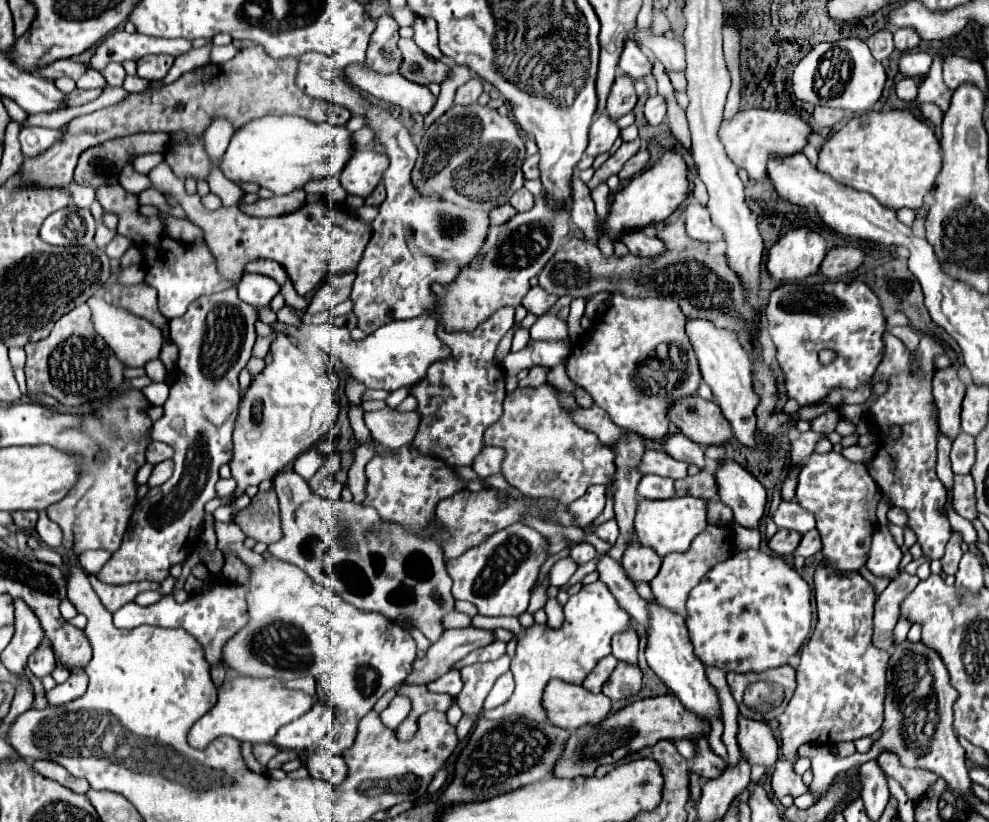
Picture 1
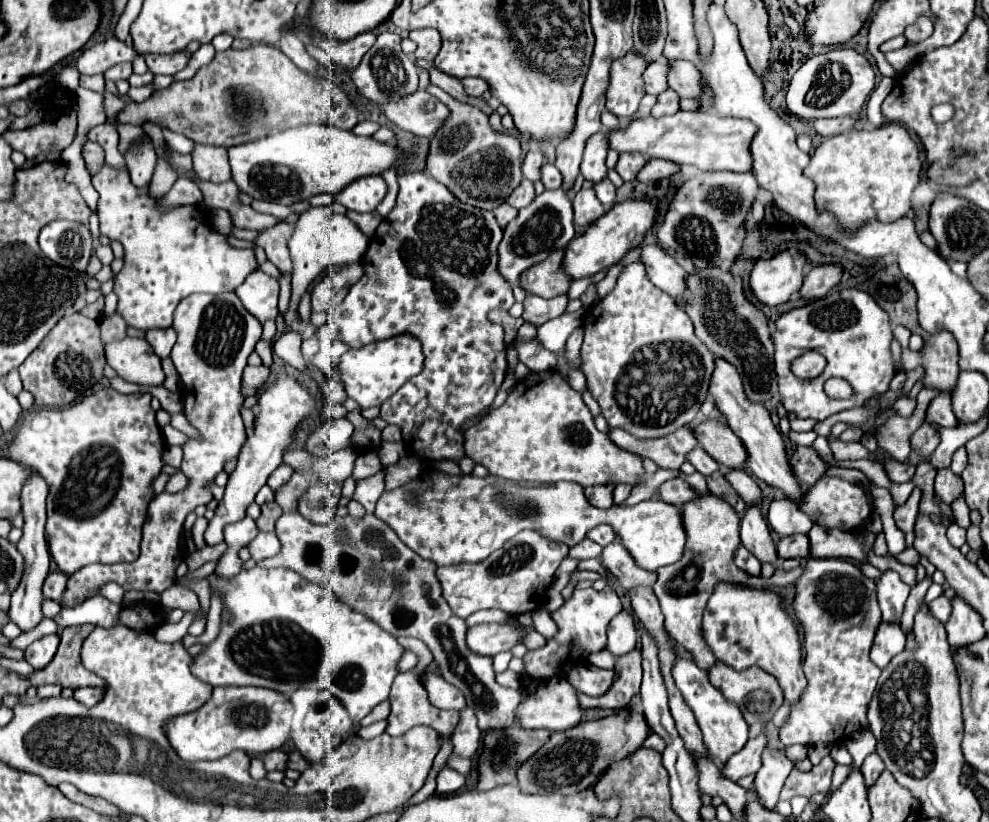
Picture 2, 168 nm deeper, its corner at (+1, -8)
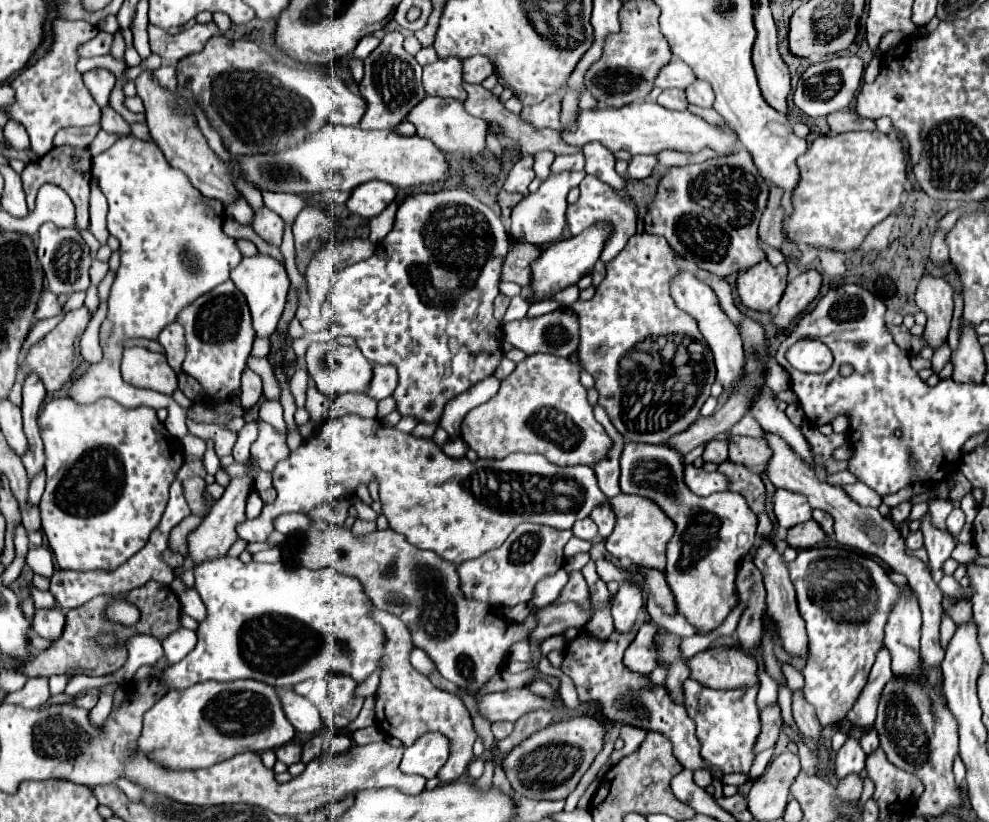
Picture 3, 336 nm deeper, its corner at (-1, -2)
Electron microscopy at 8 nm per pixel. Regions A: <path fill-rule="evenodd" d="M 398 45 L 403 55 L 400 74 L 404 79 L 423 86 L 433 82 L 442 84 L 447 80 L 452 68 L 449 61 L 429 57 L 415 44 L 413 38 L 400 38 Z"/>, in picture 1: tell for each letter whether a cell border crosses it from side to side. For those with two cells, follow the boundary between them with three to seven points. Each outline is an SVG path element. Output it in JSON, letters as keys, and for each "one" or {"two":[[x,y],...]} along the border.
{"A":"one"}

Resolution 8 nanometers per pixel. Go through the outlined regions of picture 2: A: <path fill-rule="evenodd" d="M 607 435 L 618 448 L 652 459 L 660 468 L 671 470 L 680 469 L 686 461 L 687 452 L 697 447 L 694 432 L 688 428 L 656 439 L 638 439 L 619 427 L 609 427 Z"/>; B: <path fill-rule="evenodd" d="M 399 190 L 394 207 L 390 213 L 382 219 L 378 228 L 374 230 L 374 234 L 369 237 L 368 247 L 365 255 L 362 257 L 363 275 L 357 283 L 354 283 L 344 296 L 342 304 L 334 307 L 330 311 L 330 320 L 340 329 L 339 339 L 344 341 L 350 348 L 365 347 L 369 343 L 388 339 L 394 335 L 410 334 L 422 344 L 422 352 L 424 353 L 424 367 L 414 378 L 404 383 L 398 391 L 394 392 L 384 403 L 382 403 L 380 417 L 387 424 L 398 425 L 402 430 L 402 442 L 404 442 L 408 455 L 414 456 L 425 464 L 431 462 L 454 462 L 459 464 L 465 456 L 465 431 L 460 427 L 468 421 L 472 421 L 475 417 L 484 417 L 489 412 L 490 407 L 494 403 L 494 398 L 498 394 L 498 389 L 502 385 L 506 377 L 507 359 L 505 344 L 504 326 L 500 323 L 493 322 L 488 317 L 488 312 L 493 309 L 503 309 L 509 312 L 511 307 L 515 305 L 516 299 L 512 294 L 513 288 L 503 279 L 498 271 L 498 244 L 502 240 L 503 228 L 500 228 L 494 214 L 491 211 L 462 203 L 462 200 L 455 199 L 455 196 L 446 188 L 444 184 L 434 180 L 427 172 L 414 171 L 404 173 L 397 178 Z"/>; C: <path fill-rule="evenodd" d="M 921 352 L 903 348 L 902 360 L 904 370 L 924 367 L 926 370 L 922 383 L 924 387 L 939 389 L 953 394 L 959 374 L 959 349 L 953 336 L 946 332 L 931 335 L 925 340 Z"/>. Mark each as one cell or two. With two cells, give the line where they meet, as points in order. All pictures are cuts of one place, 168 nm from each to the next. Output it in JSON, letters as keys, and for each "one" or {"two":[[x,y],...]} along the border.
{"A":"one","B":"one","C":"one"}

